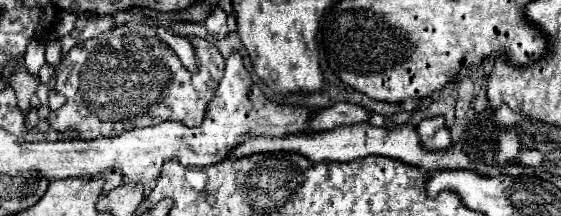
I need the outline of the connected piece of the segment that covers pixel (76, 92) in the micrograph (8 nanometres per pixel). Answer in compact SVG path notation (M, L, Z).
M138 20L116 26L110 32L90 38L78 48L72 48L56 68L56 92L64 94L68 102L48 114L50 126L58 132L74 128L78 130L78 136L82 140L90 140L96 136L116 136L132 128L152 126L166 120L178 120L186 126L200 126L206 106L212 100L218 82L222 80L224 58L214 44L202 38L195 37L190 39L190 42L196 48L198 60L202 60L202 68L198 74L192 74L188 68L184 68L180 58L170 48L162 48L162 40L150 24Z

